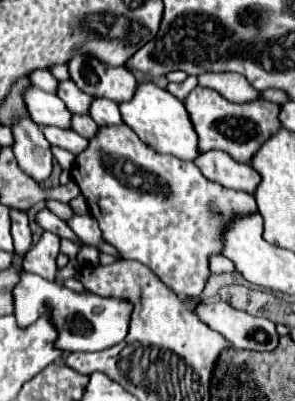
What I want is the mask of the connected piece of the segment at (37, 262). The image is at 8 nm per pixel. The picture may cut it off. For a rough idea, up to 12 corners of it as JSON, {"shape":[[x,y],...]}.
{"shape":[[42,233],[22,269],[54,281],[60,237]]}

